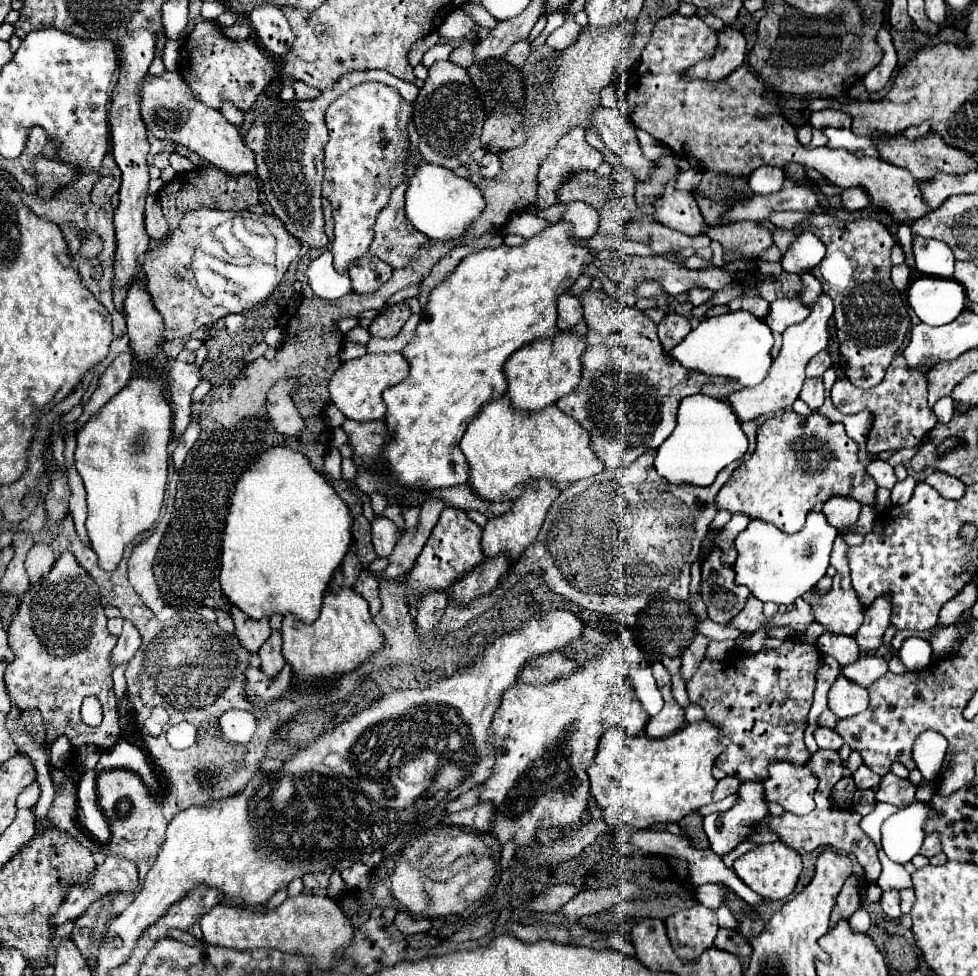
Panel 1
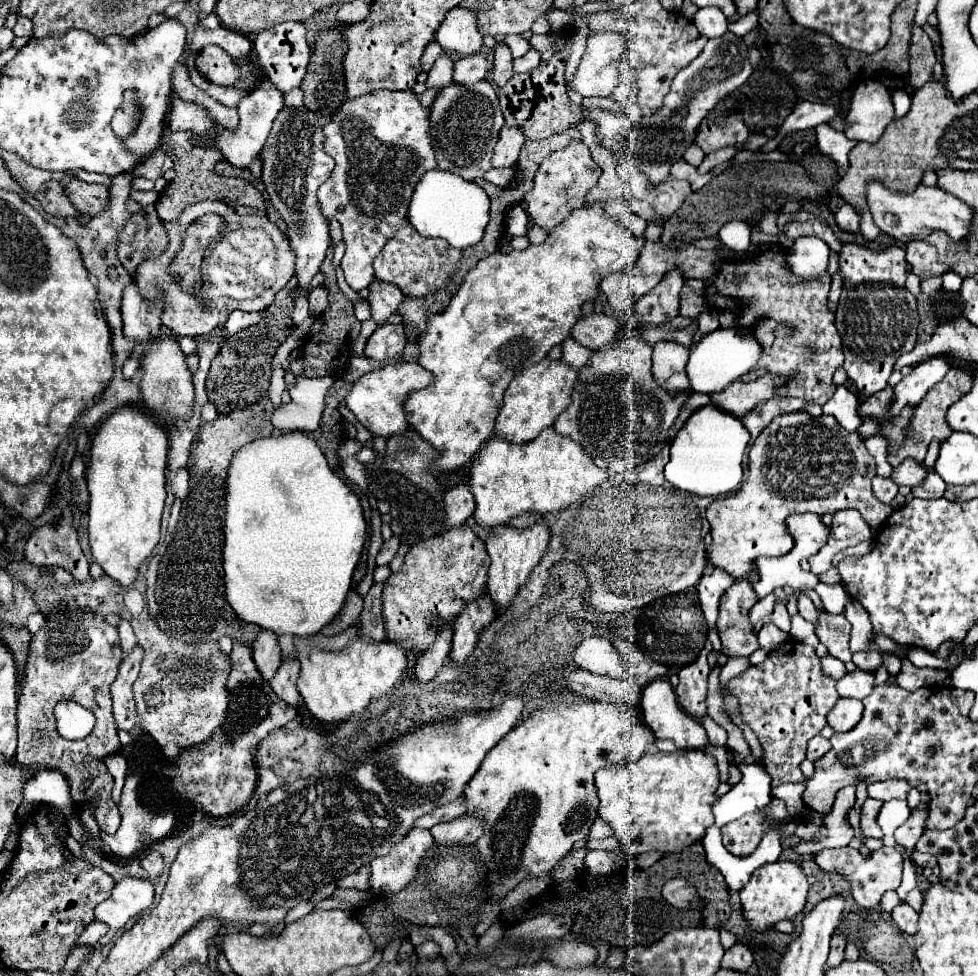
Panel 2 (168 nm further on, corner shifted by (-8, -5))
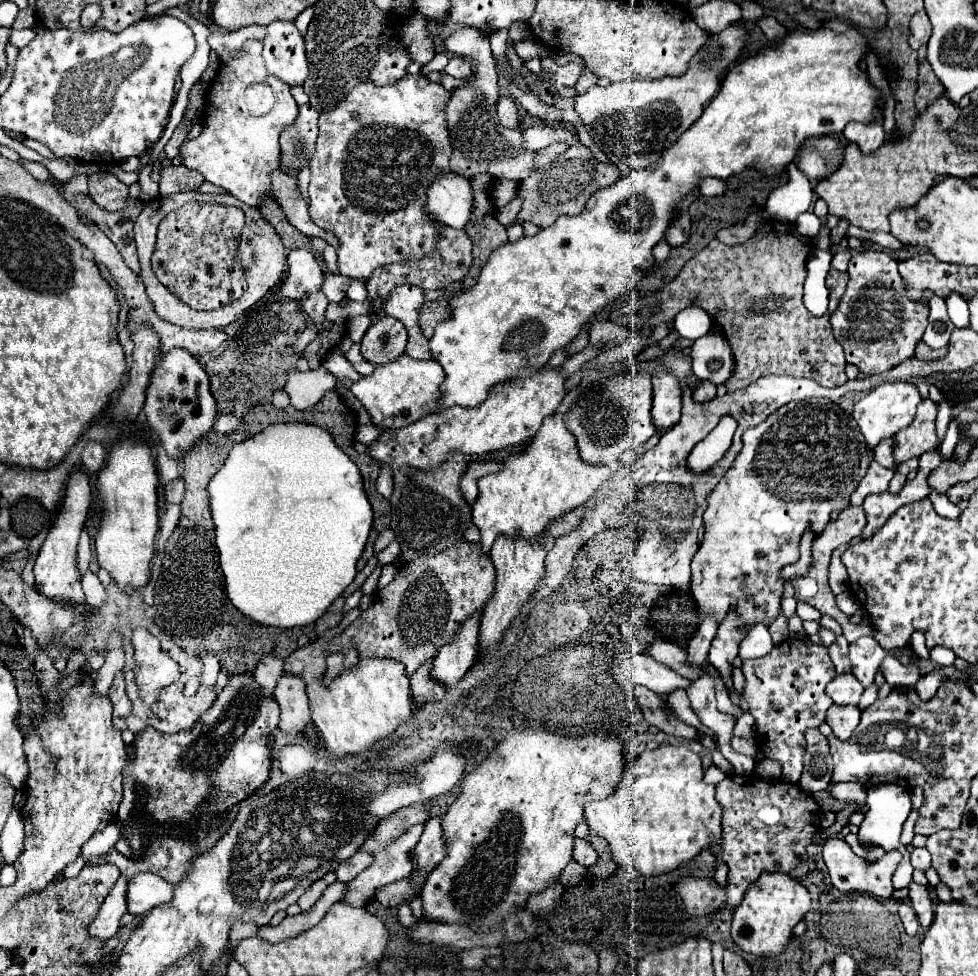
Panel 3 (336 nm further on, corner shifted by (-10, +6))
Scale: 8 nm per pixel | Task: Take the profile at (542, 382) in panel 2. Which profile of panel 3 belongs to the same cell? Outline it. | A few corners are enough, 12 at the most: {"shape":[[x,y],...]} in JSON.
{"shape":[[545,368],[383,430],[367,454],[391,468],[437,470],[537,434],[563,396]]}

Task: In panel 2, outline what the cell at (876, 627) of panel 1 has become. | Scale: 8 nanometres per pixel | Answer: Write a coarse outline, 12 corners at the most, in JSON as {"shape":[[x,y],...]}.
{"shape":[[875,641],[867,651],[853,653],[853,663],[863,671],[877,671],[881,649]]}

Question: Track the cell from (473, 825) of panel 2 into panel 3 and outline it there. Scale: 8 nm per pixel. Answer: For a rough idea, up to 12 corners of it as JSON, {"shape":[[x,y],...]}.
{"shape":[[429,818],[413,860],[415,872],[429,874],[443,858],[441,818]]}

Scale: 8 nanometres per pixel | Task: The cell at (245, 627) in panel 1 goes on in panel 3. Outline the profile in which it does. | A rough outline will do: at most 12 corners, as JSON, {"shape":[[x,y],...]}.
{"shape":[[263,656],[253,672],[259,688],[273,698],[283,660]]}

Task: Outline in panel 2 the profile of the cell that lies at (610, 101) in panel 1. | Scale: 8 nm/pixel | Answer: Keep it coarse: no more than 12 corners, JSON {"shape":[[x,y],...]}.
{"shape":[[593,33],[573,89],[611,97],[619,85],[619,33]]}

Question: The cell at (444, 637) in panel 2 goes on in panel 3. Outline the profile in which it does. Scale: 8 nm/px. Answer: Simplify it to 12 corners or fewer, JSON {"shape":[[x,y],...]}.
{"shape":[[427,664],[411,676],[417,704],[441,700],[445,688],[429,678]]}

